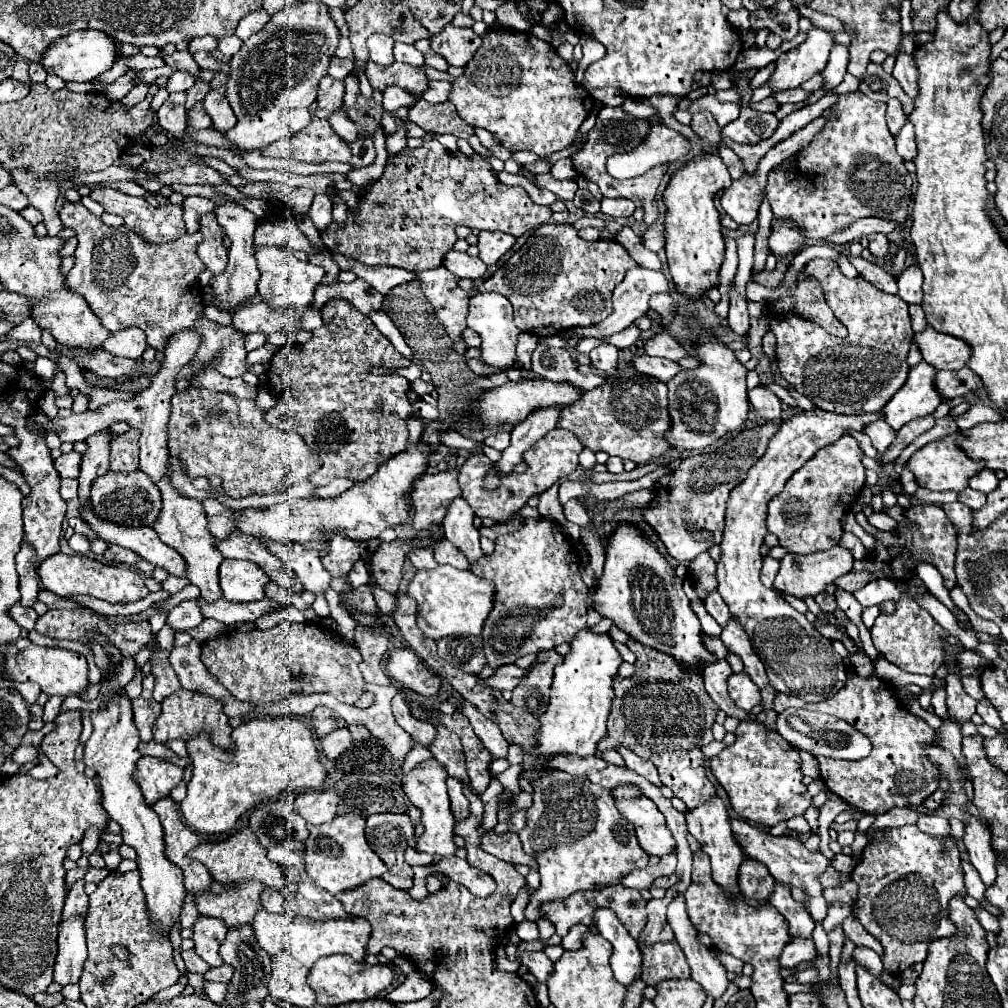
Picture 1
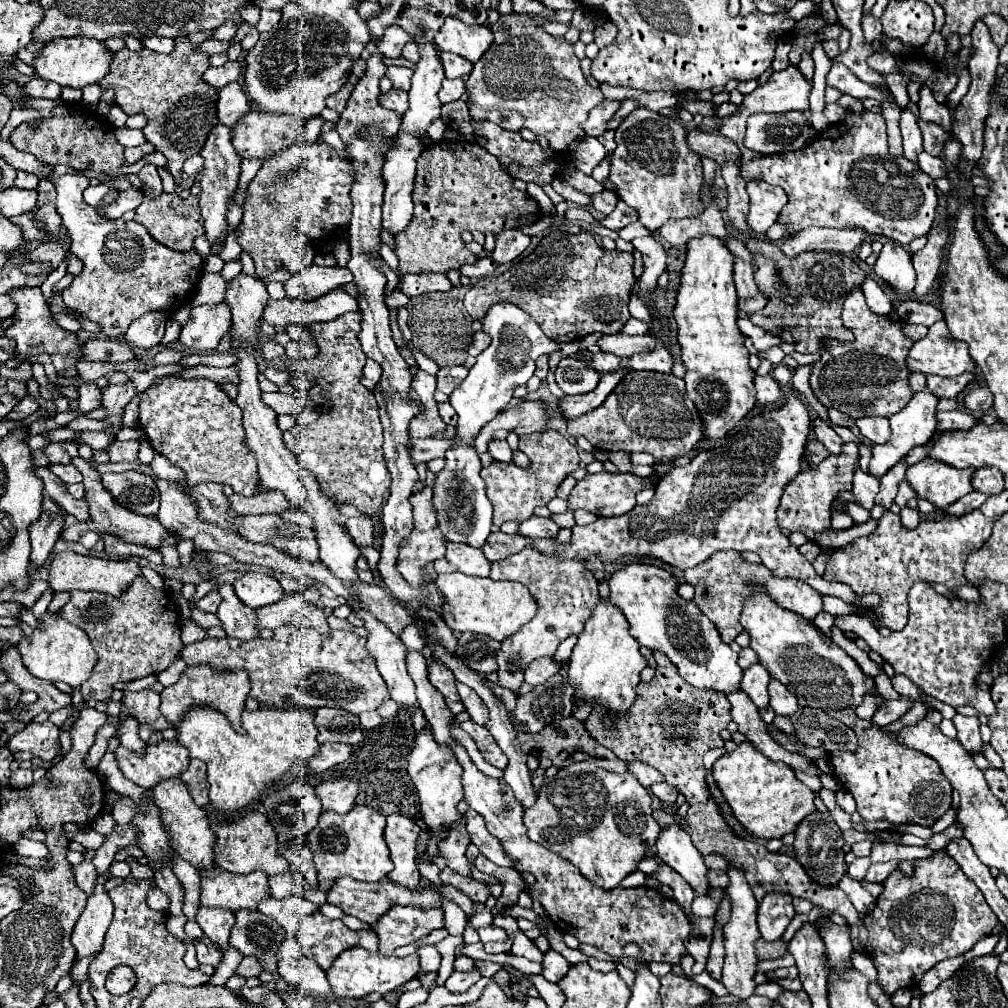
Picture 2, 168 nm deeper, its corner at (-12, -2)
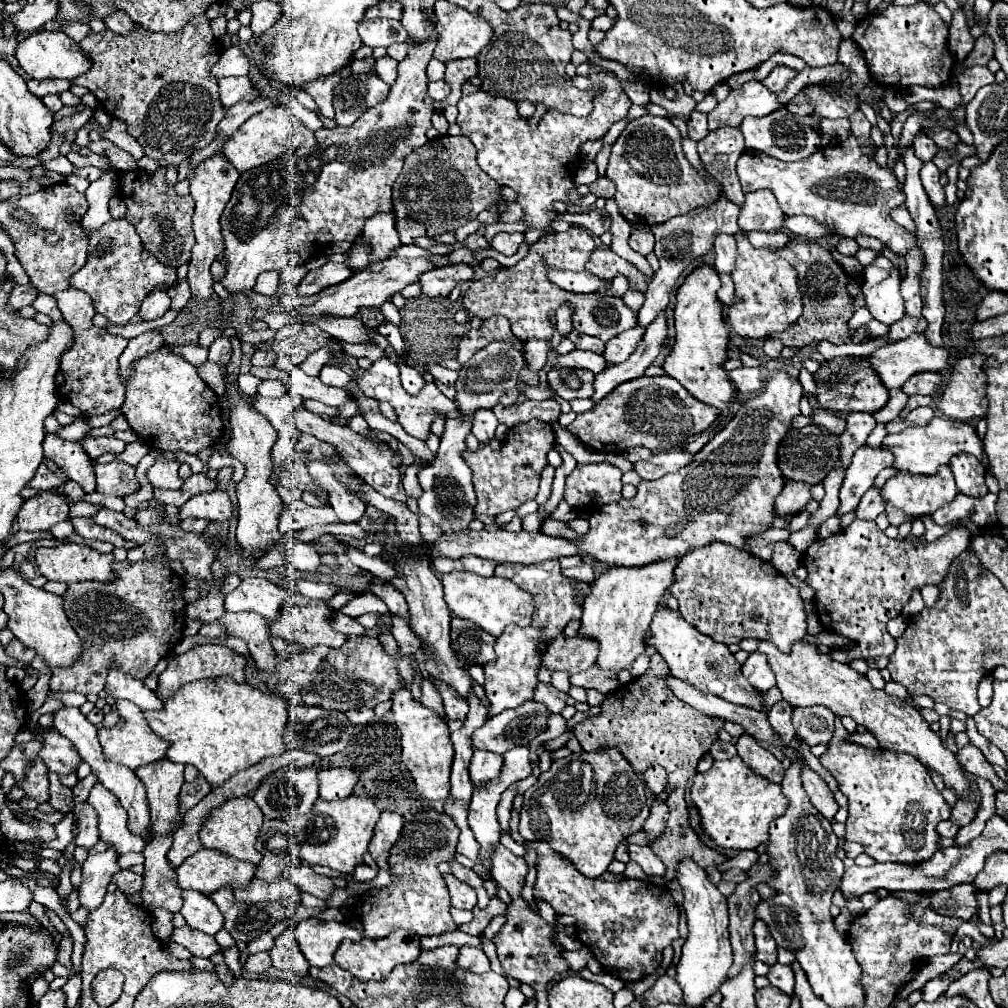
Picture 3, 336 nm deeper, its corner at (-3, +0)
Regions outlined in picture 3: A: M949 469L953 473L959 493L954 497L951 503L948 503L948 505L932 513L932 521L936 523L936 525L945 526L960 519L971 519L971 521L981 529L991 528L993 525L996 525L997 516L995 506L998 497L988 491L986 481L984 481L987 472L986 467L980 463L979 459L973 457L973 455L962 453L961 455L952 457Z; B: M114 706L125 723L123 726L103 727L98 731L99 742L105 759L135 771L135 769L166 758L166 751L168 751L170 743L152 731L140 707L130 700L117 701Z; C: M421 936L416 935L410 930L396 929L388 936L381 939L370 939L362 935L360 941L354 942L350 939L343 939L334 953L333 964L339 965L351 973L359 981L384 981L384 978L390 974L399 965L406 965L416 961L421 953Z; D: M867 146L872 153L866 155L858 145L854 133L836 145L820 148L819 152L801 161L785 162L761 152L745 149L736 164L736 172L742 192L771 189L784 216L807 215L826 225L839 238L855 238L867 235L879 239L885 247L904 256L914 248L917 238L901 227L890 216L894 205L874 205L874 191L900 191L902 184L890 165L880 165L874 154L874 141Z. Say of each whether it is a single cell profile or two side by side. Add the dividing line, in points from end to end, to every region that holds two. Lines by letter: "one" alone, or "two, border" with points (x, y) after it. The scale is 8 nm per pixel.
A: two, border (989, 492), (982, 496), (970, 496), (963, 492), (959, 493)
B: one
C: one
D: one

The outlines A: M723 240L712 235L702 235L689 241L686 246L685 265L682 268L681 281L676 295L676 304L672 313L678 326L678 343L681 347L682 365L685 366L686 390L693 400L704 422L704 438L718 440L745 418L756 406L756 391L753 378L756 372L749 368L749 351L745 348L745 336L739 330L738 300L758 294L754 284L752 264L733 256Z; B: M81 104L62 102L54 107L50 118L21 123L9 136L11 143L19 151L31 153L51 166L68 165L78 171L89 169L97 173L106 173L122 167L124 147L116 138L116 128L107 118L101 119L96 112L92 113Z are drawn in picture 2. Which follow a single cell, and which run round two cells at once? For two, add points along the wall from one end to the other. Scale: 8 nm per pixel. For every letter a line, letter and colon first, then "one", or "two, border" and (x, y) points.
A: two, border (734, 256), (732, 261), (732, 278), (736, 295), (739, 298)
B: one

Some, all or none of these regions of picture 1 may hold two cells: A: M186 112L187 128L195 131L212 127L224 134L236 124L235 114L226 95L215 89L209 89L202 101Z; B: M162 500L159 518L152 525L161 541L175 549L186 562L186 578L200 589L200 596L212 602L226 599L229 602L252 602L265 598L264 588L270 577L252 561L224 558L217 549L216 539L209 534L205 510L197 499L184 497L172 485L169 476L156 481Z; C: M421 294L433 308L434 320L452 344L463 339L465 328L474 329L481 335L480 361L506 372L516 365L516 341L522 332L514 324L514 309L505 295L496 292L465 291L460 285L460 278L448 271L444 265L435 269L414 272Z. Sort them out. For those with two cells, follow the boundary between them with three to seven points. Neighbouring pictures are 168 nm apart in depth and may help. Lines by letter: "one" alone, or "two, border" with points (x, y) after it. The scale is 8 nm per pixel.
A: two, border (201, 101), (202, 107), (210, 117), (212, 126)
B: two, border (223, 557), (218, 566), (218, 584), (222, 598)
C: two, border (471, 293), (465, 320), (467, 325)

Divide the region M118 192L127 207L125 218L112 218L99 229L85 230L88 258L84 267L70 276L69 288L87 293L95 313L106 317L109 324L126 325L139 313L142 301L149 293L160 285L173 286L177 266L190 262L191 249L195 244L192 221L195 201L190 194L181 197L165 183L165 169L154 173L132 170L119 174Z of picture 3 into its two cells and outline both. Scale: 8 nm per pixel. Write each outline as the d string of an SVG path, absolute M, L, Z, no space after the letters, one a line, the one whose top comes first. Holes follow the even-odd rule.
M165 169L154 173L132 170L132 172L119 174L118 192L127 207L125 219L130 221L130 223L133 223L140 240L144 243L145 250L150 252L153 257L155 257L155 260L174 267L181 266L188 261L190 262L191 249L195 244L192 221L193 213L195 211L195 201L190 194L181 197L176 194L173 187L168 186L167 183L165 183Z
M112 218L99 229L85 230L85 238L88 240L88 258L84 267L70 276L69 288L87 293L95 313L106 317L109 324L130 323L149 293L160 285L176 283L177 267L155 260L145 250L133 223L125 218Z

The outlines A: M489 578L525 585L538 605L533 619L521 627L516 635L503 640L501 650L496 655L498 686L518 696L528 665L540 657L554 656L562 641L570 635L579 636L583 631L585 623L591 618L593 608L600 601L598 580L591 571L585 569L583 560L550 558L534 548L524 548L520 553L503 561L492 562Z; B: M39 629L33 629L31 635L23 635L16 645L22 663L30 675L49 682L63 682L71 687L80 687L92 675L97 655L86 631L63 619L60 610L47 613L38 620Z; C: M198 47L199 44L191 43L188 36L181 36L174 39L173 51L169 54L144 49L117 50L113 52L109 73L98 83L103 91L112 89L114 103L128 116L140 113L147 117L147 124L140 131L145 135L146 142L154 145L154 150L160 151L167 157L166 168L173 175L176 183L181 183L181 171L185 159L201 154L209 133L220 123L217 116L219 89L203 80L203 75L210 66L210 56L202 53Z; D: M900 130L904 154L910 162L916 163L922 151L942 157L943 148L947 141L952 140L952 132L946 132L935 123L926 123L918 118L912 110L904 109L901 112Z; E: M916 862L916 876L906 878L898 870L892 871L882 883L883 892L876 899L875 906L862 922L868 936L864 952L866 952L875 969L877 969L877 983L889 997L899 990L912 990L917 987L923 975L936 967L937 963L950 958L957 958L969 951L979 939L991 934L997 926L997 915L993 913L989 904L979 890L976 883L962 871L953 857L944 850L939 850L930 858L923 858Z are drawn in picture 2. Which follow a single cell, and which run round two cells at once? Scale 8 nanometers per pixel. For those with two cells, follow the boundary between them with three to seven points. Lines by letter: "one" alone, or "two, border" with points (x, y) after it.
A: one
B: one
C: one
D: two, border (918, 118), (917, 124), (920, 128), (924, 149)
E: one

